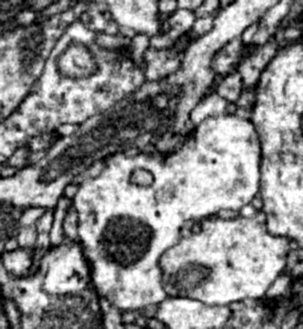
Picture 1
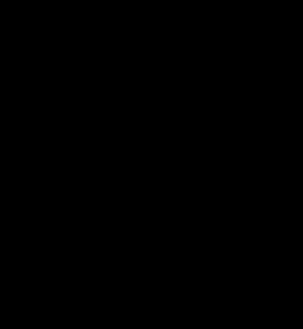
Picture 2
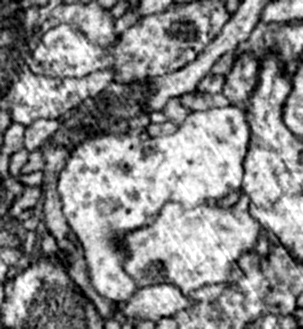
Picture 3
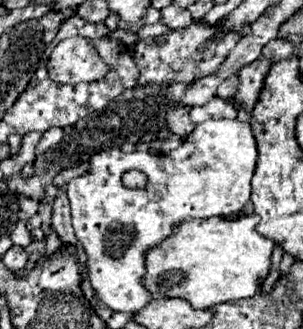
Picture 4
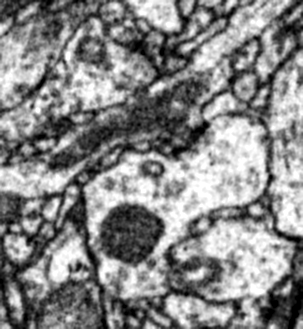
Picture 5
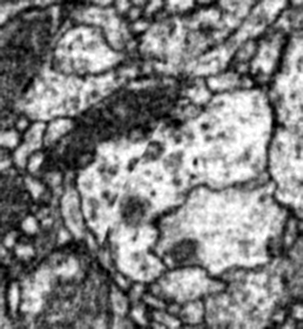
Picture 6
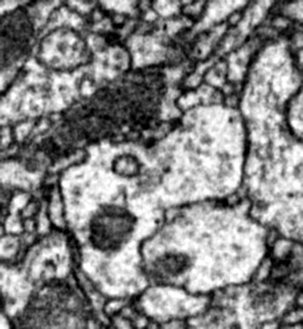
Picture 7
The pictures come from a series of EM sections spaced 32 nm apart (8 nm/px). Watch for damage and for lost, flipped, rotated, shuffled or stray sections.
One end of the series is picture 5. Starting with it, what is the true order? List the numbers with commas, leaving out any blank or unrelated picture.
5, 1, 7, 4, 6, 3

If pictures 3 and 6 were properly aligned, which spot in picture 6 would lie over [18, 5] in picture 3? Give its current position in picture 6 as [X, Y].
[37, 4]

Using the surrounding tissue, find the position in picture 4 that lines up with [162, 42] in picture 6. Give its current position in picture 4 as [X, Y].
[155, 55]

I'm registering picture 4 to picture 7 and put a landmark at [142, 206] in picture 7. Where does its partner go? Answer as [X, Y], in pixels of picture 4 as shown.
[150, 219]

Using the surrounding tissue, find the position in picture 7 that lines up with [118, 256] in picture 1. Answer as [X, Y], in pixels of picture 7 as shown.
[103, 243]

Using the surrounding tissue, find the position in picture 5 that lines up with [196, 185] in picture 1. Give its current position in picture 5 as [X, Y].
[204, 182]

